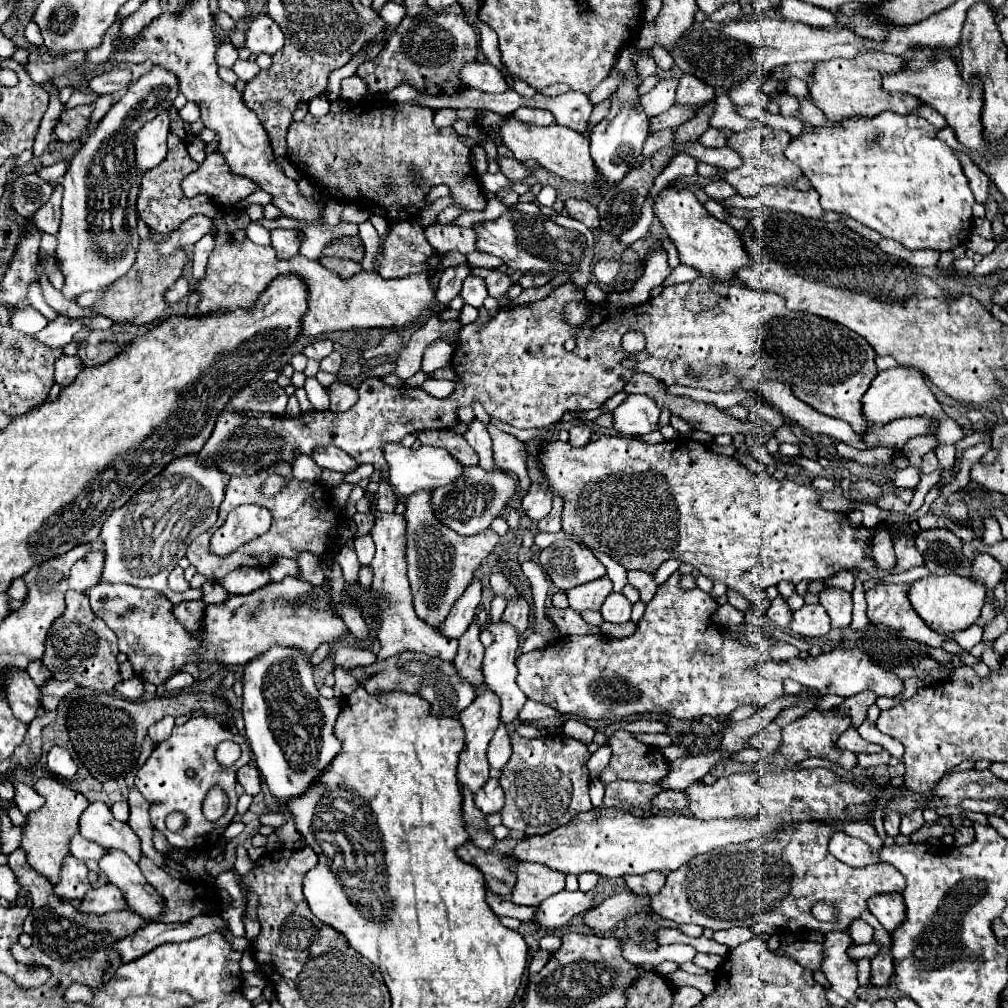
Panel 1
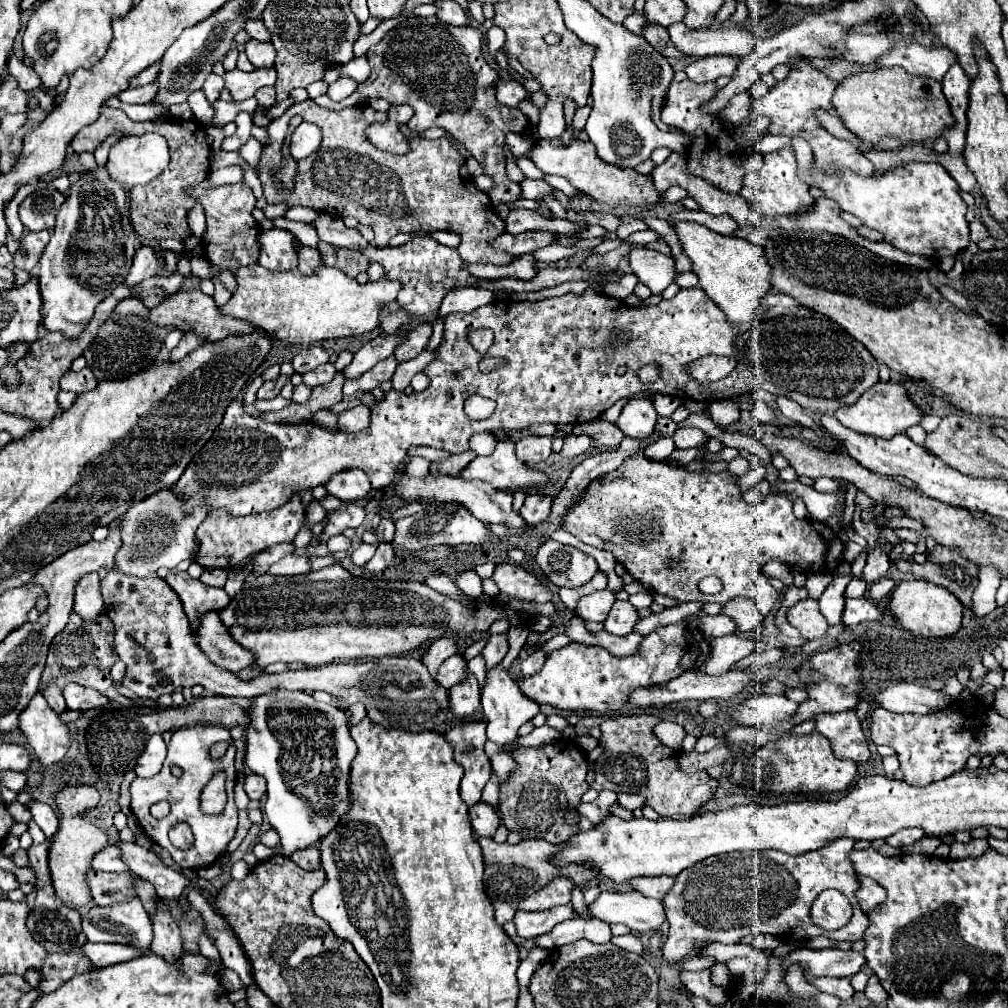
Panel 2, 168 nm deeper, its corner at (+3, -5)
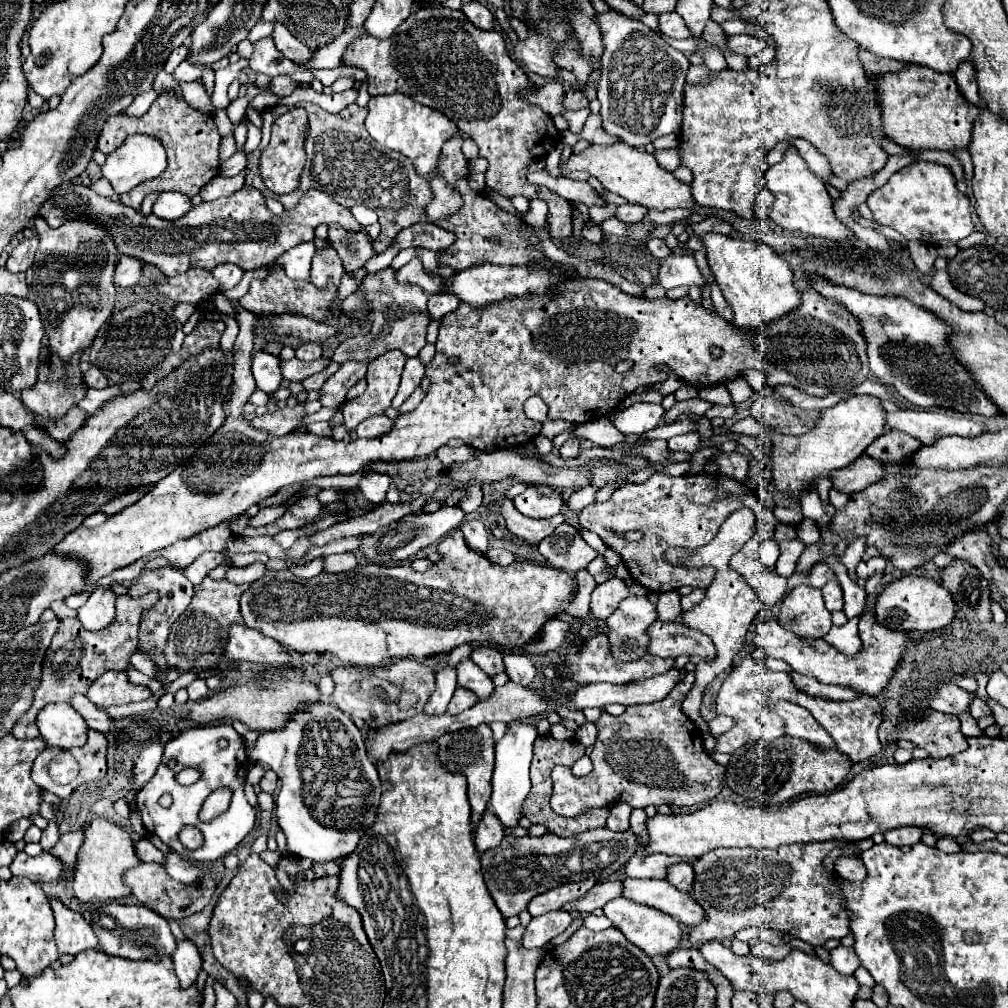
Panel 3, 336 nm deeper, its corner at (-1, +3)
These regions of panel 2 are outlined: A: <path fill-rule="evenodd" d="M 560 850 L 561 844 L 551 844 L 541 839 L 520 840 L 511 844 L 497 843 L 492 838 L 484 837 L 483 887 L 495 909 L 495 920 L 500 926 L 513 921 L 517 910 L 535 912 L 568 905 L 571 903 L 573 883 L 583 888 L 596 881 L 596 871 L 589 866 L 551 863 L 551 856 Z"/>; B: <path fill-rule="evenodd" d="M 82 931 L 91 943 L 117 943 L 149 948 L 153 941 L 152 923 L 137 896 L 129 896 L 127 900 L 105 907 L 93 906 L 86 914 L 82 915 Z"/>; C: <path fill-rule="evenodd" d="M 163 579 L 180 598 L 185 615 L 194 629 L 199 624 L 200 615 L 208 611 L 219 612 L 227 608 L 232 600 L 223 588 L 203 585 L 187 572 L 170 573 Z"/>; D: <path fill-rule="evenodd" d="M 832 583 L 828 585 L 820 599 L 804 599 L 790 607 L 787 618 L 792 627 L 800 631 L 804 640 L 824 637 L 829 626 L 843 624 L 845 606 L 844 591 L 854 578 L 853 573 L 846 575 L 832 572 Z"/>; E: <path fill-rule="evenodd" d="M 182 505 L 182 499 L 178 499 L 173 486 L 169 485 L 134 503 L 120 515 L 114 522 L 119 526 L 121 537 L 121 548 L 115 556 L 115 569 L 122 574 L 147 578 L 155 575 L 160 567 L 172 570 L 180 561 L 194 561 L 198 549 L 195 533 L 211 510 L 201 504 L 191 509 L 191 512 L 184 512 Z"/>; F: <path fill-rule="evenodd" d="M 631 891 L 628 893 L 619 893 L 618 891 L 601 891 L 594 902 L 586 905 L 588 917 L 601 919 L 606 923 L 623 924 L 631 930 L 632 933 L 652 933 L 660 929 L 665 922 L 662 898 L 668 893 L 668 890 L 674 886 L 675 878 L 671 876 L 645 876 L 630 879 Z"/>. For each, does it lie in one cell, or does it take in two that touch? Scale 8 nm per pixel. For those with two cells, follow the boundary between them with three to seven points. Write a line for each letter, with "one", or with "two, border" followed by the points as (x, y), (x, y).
A: two, border (573, 882), (562, 875), (555, 877), (535, 892), (526, 896), (517, 905), (518, 909)
B: one
C: one
D: two, border (817, 600), (819, 611), (828, 626)
E: one
F: two, border (632, 890), (637, 890), (645, 896), (660, 900)

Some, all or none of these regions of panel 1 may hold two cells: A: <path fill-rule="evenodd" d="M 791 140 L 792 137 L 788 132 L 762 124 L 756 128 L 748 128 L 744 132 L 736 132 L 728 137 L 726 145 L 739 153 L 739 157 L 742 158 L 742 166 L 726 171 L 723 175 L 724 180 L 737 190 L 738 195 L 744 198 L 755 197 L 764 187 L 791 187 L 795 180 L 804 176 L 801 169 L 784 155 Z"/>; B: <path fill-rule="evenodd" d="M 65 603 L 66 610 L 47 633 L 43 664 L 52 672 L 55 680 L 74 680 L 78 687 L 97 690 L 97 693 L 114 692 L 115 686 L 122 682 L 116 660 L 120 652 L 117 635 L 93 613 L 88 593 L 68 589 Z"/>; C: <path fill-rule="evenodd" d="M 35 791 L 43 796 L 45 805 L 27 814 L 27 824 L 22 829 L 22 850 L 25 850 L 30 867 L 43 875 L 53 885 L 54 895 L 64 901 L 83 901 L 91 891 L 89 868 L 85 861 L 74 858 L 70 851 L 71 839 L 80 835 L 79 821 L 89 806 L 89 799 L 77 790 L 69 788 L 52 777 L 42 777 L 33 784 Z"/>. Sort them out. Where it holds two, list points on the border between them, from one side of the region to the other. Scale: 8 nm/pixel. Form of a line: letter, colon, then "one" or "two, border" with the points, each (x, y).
A: one
B: one
C: two, border (70, 855), (64, 860), (59, 880), (53, 885)

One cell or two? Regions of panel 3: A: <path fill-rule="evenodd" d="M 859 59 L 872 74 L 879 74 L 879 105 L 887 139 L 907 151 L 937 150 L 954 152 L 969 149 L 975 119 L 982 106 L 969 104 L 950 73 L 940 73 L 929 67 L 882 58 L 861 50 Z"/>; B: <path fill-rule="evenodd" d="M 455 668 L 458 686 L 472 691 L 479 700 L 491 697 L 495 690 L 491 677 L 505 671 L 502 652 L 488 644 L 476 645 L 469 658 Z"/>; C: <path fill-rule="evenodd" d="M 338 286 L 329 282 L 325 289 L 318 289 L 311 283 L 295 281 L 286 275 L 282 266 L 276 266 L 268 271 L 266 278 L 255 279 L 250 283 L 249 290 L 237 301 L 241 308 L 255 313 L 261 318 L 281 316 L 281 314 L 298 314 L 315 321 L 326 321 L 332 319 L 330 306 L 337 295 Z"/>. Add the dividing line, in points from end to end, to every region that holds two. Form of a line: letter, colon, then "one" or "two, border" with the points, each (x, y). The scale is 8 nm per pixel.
A: two, border (911, 65), (897, 72), (888, 71), (879, 76)
B: two, border (469, 657), (479, 668), (490, 678)
C: one

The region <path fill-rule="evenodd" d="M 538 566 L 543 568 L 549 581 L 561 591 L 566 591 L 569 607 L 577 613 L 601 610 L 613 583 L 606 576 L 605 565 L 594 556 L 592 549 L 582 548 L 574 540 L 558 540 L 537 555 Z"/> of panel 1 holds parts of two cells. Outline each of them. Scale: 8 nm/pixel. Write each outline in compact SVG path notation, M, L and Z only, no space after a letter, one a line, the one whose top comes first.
M558 540L541 550L537 557L538 566L560 591L606 575L605 565L594 556L592 549L582 548L574 540Z
M603 575L590 583L575 586L566 591L569 607L577 613L585 610L601 610L608 594L613 591L613 583Z

